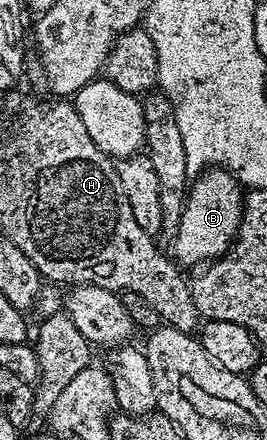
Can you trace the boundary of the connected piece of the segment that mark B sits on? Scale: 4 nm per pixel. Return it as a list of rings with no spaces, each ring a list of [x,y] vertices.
[[[224,167],[205,169],[191,182],[190,188],[187,190],[181,225],[170,245],[176,252],[174,260],[177,266],[200,265],[203,261],[214,260],[213,262],[215,262],[217,259],[223,258],[229,252],[227,249],[234,245],[237,238],[241,236],[245,216],[246,193],[237,174]]]

